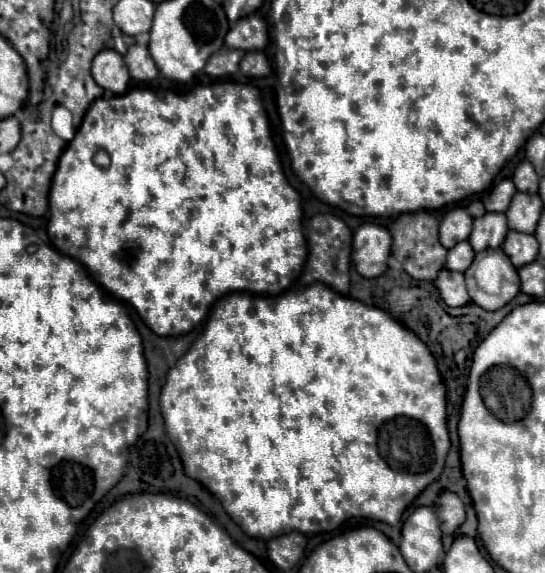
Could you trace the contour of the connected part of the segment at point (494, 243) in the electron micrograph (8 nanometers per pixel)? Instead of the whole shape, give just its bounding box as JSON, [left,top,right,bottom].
[469,213,509,253]

